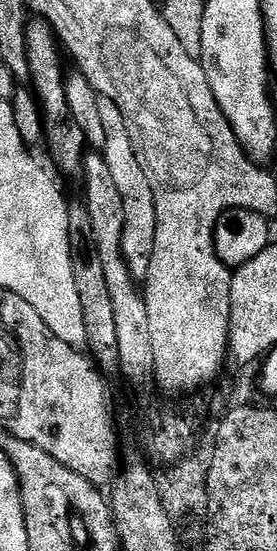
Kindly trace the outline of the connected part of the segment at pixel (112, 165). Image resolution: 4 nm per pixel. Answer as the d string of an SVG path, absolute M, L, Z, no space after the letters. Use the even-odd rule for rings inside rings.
M99 97L98 107L100 121L104 124L104 148L100 153L112 172L116 189L120 191L120 200L124 200L124 260L134 279L144 280L152 264L152 248L156 248L156 200L152 200L152 184L148 184L144 168L140 168L140 160L136 160L136 148L132 148L132 136L128 136L120 108L116 108L112 100L103 97Z

